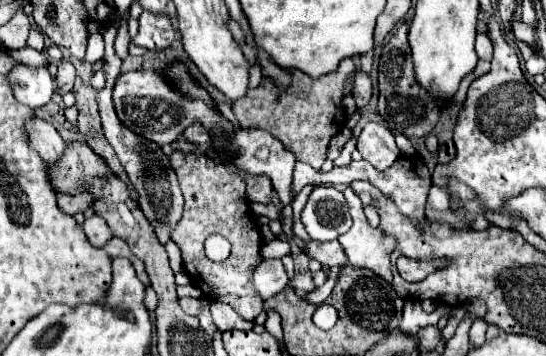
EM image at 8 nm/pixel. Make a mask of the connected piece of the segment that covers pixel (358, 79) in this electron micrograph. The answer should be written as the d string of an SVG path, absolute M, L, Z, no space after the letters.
M357 71L353 77L353 97L357 101L357 107L367 105L371 99L371 79L363 71Z

